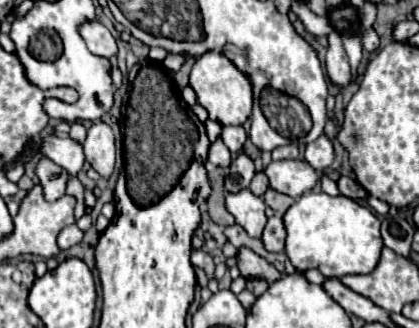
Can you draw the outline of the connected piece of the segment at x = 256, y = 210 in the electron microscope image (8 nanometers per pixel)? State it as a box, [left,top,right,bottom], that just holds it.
[227,189,267,239]

